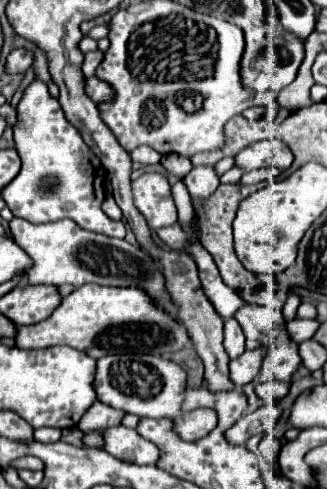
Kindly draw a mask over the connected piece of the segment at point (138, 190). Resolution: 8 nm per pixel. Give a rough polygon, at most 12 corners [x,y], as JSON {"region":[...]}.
{"region":[[166,176],[132,182],[134,206],[156,232],[178,220]]}

